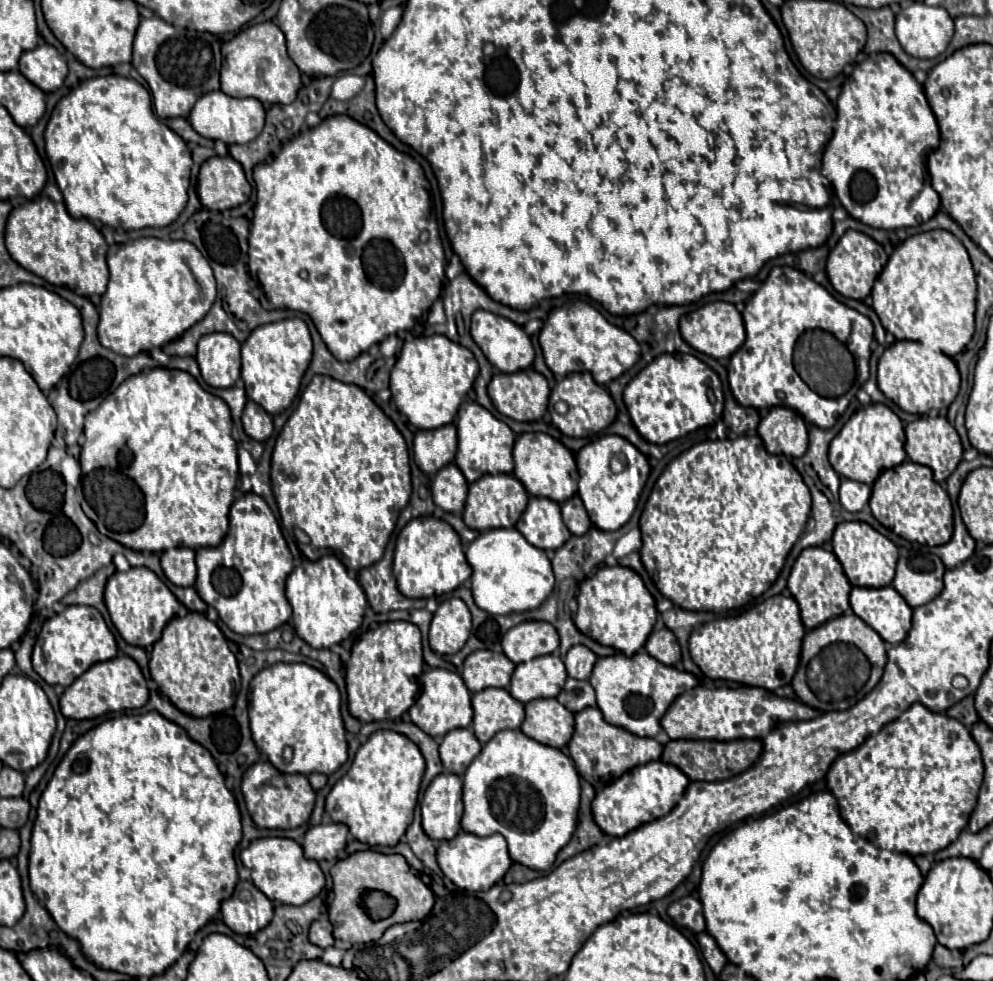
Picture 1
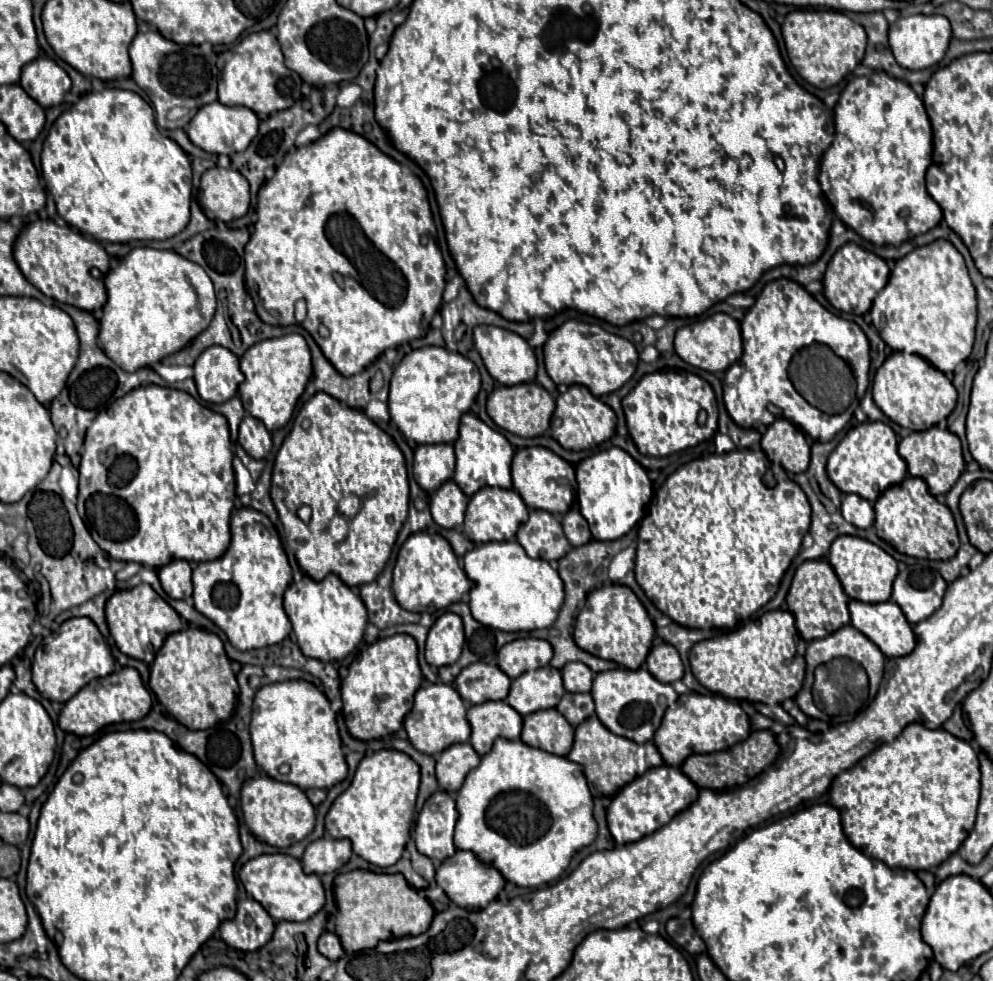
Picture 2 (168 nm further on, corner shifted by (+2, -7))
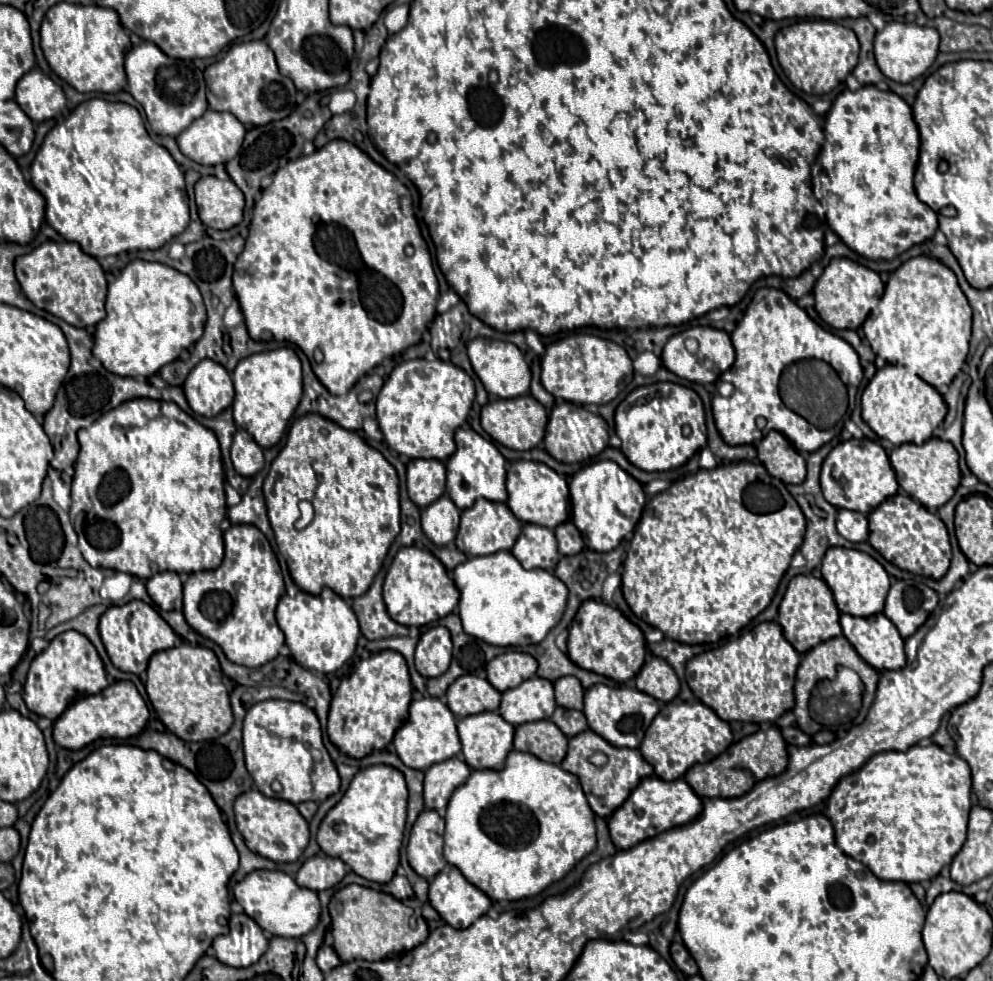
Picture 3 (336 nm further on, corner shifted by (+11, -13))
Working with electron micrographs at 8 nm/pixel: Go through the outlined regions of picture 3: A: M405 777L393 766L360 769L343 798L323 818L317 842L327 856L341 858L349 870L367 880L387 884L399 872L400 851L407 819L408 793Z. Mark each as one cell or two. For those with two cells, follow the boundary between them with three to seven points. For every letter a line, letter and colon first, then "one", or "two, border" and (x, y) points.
A: one

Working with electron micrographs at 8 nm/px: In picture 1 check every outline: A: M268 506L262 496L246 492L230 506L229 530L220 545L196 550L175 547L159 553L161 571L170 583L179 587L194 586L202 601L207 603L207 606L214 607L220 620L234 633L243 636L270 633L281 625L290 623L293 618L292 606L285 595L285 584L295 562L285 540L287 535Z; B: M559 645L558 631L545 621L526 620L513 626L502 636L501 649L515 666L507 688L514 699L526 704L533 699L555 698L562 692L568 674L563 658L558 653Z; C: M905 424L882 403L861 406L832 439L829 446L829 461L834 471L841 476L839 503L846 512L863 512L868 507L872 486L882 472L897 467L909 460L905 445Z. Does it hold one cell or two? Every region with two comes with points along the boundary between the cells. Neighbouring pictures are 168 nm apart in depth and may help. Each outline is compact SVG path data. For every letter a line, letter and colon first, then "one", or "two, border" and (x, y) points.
A: two, border (195, 550), (196, 578), (194, 585)
B: two, border (557, 652), (536, 656), (515, 666)
C: two, border (842, 478), (851, 478), (865, 482), (871, 487)

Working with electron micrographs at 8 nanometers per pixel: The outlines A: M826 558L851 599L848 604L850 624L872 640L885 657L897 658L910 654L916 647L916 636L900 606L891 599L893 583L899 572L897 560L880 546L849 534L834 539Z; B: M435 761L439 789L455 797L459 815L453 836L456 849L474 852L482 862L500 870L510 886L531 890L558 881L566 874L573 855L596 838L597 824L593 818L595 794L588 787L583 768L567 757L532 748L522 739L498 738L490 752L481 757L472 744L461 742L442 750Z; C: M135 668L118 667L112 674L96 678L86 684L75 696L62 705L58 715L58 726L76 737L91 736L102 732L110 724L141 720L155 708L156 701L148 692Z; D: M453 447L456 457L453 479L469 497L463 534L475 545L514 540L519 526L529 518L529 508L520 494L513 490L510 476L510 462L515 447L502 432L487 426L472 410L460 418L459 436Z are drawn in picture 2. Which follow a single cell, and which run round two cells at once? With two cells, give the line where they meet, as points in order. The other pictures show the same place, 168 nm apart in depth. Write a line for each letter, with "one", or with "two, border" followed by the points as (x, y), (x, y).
A: two, border (851, 599), (871, 603), (890, 599)
B: two, border (481, 757), (479, 762), (465, 776), (454, 795)
C: one
D: two, border (512, 489), (510, 487), (485, 485), (469, 497)

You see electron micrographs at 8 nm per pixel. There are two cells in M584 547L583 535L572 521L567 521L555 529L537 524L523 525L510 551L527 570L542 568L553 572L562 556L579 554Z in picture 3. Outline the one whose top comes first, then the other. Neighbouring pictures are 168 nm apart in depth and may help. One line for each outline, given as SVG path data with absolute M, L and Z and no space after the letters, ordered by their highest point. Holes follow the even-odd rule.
M572 521L560 523L560 526L555 527L554 533L562 556L572 556L584 550L583 535Z
M537 524L523 525L523 531L510 551L527 570L542 568L553 572L562 558L554 529Z

